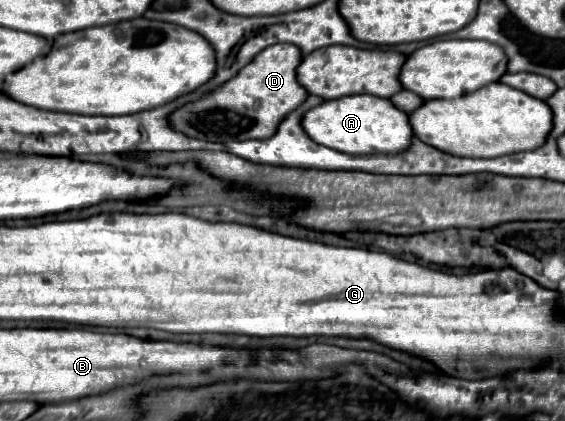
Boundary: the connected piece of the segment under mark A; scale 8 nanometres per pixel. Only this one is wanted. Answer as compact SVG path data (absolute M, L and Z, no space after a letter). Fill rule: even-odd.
M365 94L323 102L321 106L315 106L309 112L305 112L301 124L305 132L313 136L313 140L319 142L321 146L329 146L337 152L355 156L377 152L401 152L409 148L409 140L413 140L415 136L407 112L393 108L391 100L381 100Z

